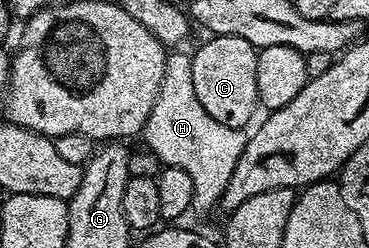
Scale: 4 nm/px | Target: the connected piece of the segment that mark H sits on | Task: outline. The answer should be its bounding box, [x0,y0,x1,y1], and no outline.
[142,52,248,214]

